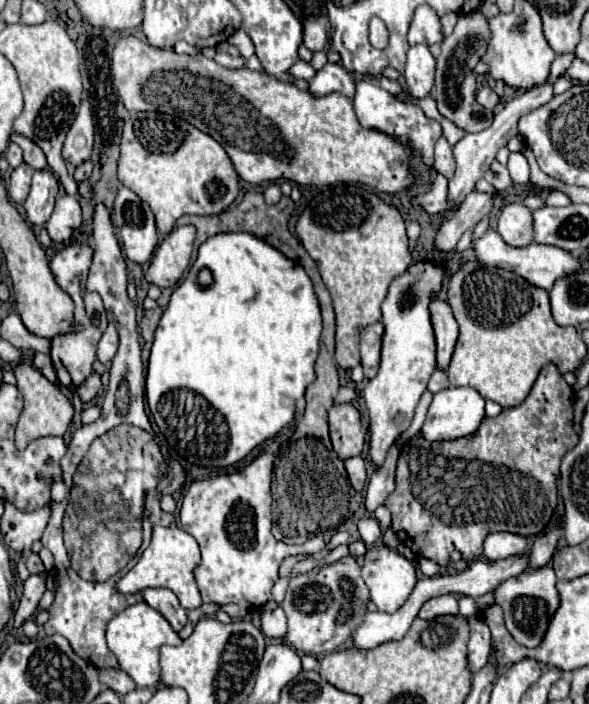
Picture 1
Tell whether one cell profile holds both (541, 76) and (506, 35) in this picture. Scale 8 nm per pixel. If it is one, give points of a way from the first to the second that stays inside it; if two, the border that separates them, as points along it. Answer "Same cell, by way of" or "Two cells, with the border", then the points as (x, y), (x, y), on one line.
Same cell, by way of (518, 58)

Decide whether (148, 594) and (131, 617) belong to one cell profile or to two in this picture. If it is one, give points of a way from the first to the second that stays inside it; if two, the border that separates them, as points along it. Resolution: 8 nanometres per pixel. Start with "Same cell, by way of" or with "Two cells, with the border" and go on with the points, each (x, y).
Two cells, with the border (142, 600), (145, 600), (155, 611), (159, 611), (169, 621), (169, 625), (178, 632)

